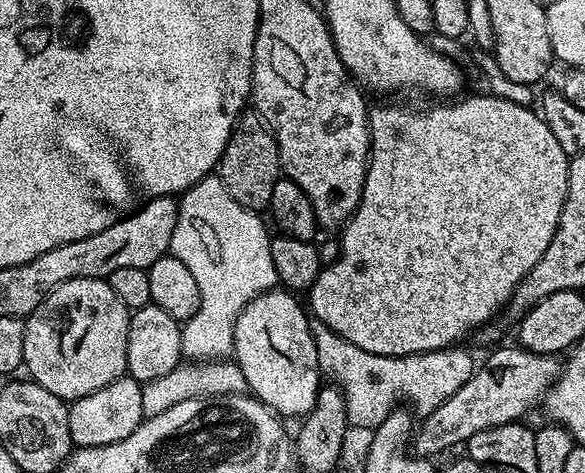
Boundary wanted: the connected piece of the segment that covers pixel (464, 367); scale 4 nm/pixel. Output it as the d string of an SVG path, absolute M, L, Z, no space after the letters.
M317 324L314 336L320 356L321 374L331 379L344 392L349 426L356 428L357 425L365 431L371 431L380 425L382 419L392 413L399 397L409 397L413 405L411 408L417 414L434 412L442 407L442 403L446 403L446 399L450 399L450 395L454 395L454 391L460 390L462 383L470 380L478 368L478 361L464 347L391 357L362 351L362 347L354 347L354 343L342 339L342 335L330 331L325 325Z

